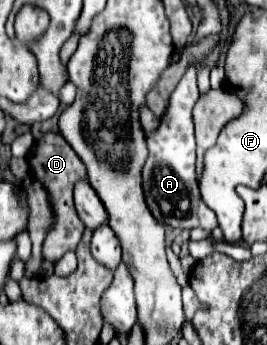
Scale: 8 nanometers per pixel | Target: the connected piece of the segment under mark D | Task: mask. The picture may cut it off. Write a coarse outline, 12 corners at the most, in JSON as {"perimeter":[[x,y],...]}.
{"perimeter":[[60,134],[42,136],[28,164],[48,188],[56,224],[44,260],[82,240],[72,188],[86,168]]}

